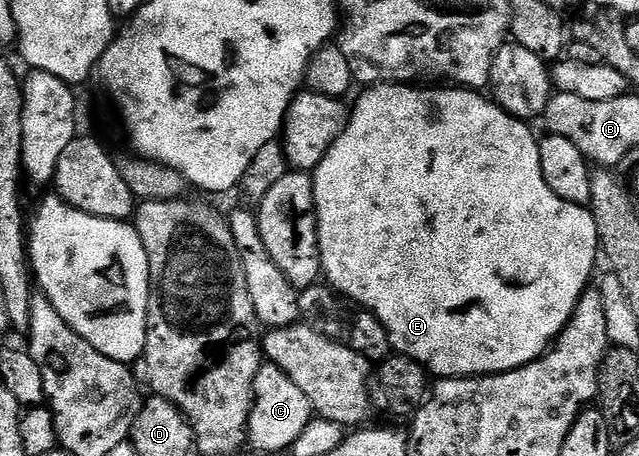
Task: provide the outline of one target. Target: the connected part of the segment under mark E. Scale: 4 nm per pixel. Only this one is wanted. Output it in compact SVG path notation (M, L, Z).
M376 83L368 86L367 91L359 100L355 107L350 108L349 118L345 129L333 141L333 145L325 153L325 157L320 161L319 166L313 172L315 180L315 216L319 226L319 256L323 262L323 275L326 282L340 296L348 295L351 299L356 299L360 308L369 309L372 315L378 317L381 325L389 333L391 346L400 355L407 355L410 359L415 359L423 364L432 376L445 379L462 379L464 377L474 377L477 375L501 375L504 371L512 371L526 363L532 363L550 348L551 344L558 339L563 327L571 320L571 314L575 312L577 301L584 291L588 290L591 279L591 270L595 267L595 258L600 258L601 248L599 246L599 234L594 217L591 216L587 207L578 207L569 201L561 201L549 185L545 185L545 177L541 173L541 157L539 156L539 139L530 131L528 124L522 119L511 116L507 111L503 111L498 104L492 101L486 94L475 89L464 89L454 85L408 85L405 83Z

